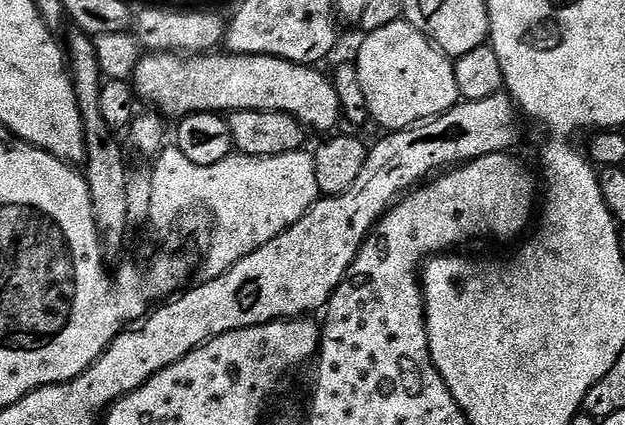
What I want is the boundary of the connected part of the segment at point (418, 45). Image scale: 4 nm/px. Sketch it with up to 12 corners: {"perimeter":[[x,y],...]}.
{"perimeter":[[404,21],[364,36],[370,120],[406,131],[457,106],[454,60]]}

